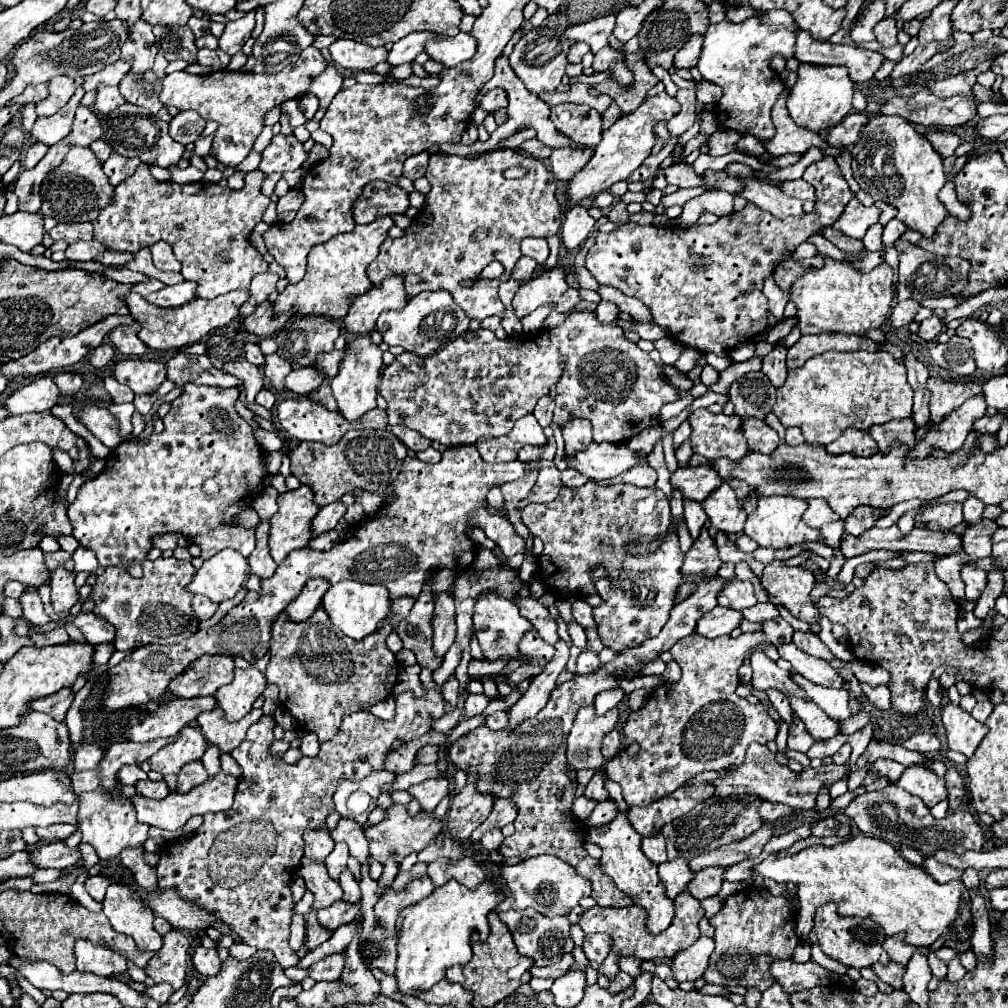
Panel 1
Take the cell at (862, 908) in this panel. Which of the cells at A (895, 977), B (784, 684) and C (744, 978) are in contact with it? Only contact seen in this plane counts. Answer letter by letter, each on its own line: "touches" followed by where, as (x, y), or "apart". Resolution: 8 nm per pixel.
A: apart
B: apart
C: touches (796, 925)

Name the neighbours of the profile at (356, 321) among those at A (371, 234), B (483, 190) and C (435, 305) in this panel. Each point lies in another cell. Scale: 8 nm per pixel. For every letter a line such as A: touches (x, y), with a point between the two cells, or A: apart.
A: touches (352, 297)
B: touches (402, 282)
C: touches (390, 309)

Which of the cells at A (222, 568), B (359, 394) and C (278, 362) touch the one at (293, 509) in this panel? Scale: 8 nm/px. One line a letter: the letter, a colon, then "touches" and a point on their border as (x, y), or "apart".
A: apart
B: apart
C: apart

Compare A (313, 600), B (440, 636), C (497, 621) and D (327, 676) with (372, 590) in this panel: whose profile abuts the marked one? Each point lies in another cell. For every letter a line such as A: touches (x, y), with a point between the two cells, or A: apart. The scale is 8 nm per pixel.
A: touches (325, 594)
B: apart
C: apart
D: touches (341, 630)

